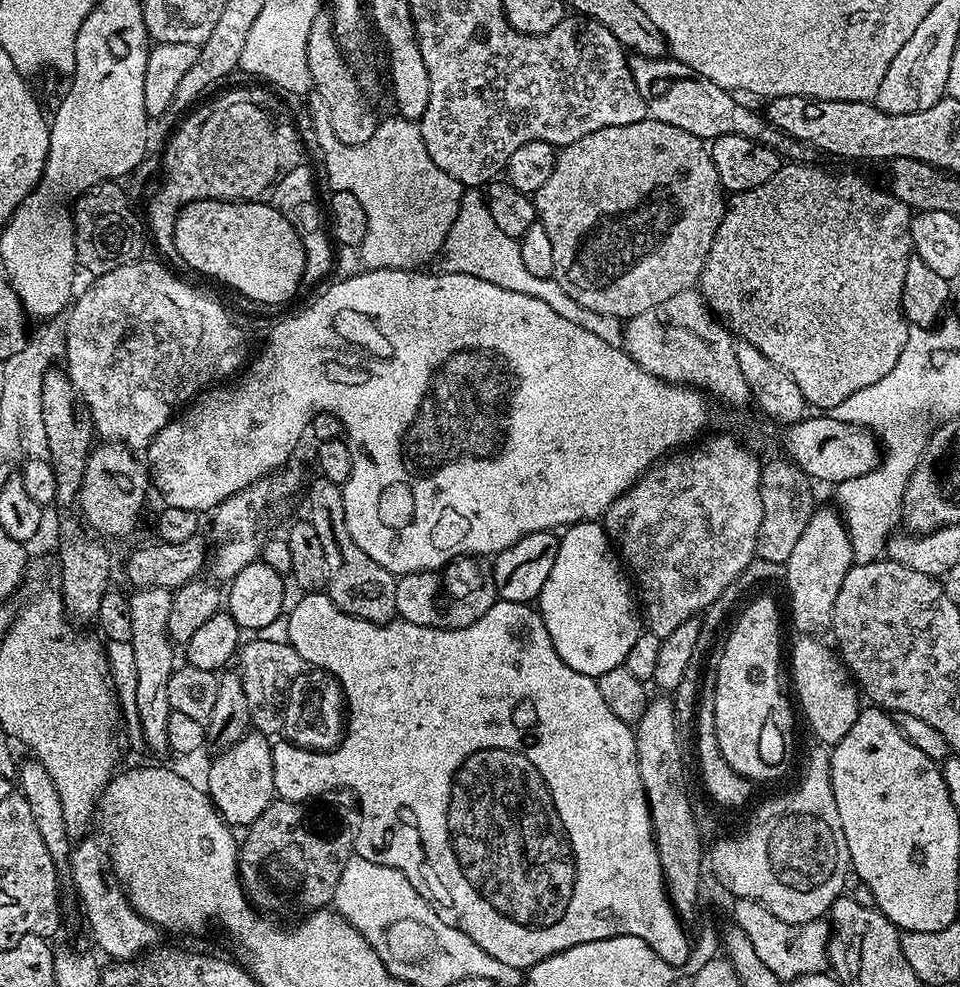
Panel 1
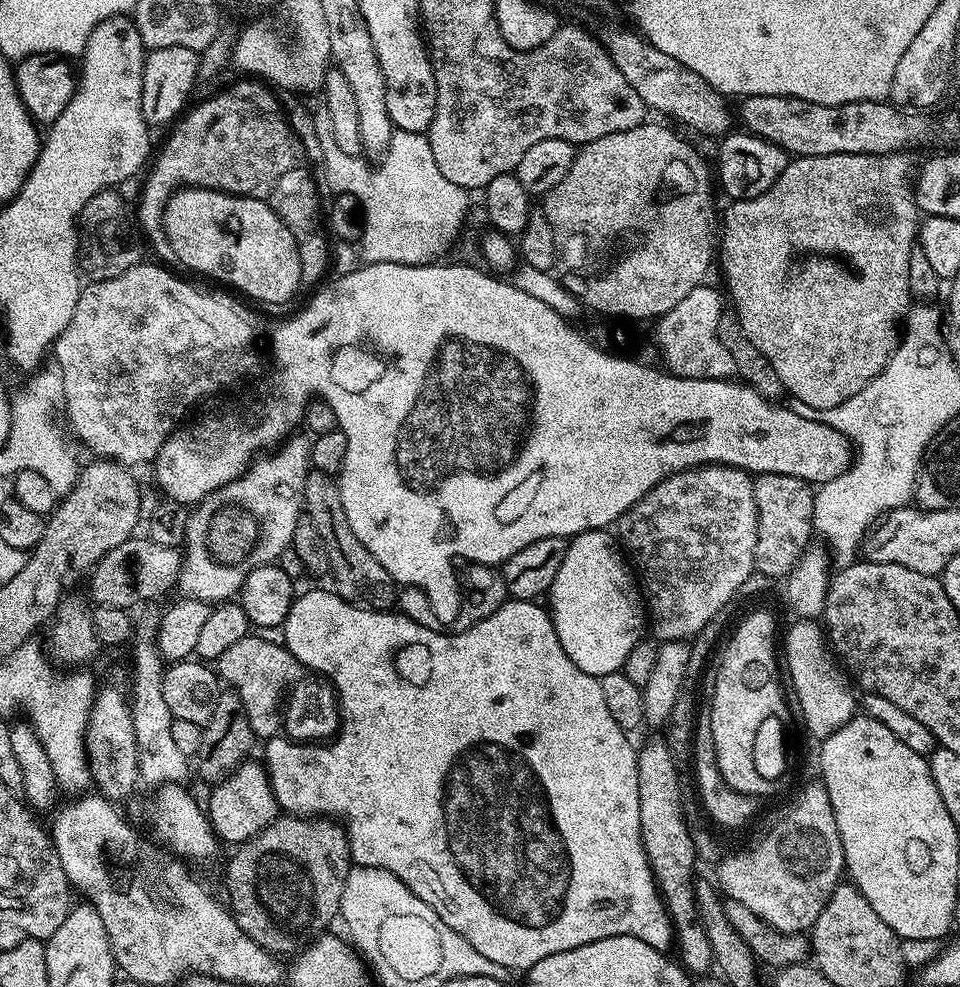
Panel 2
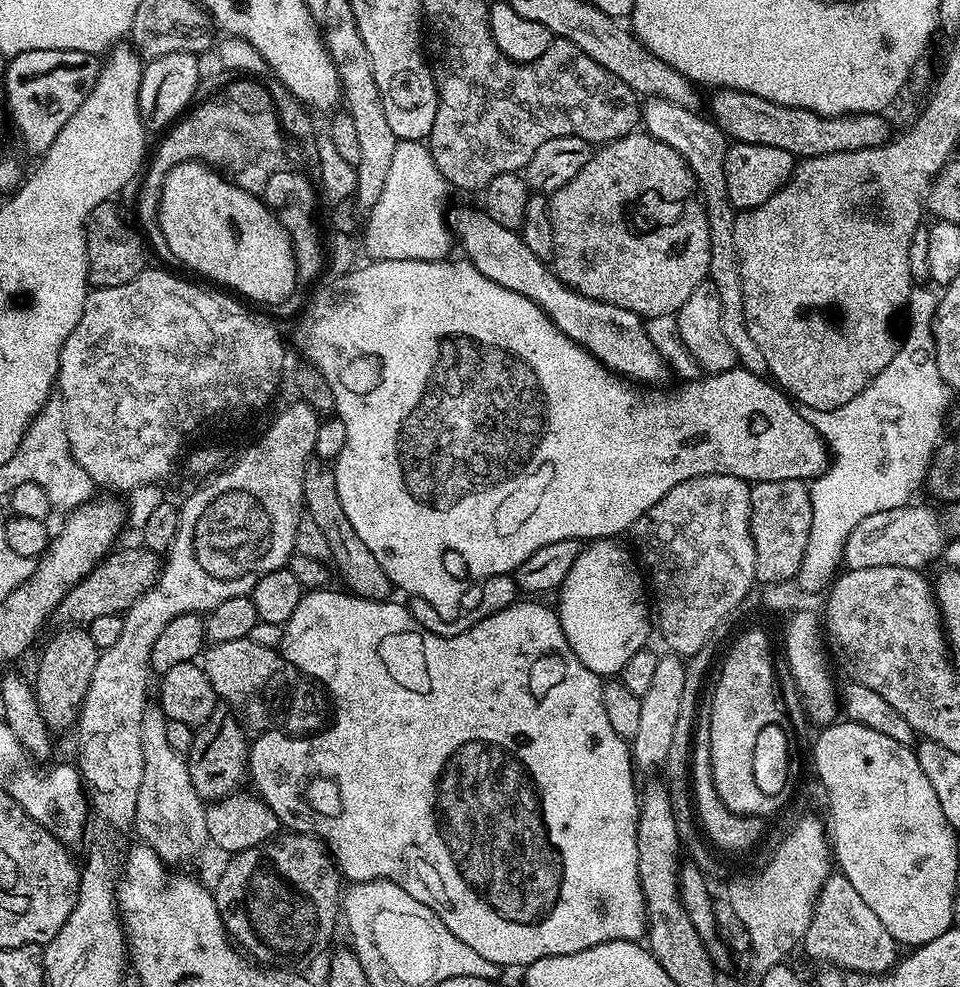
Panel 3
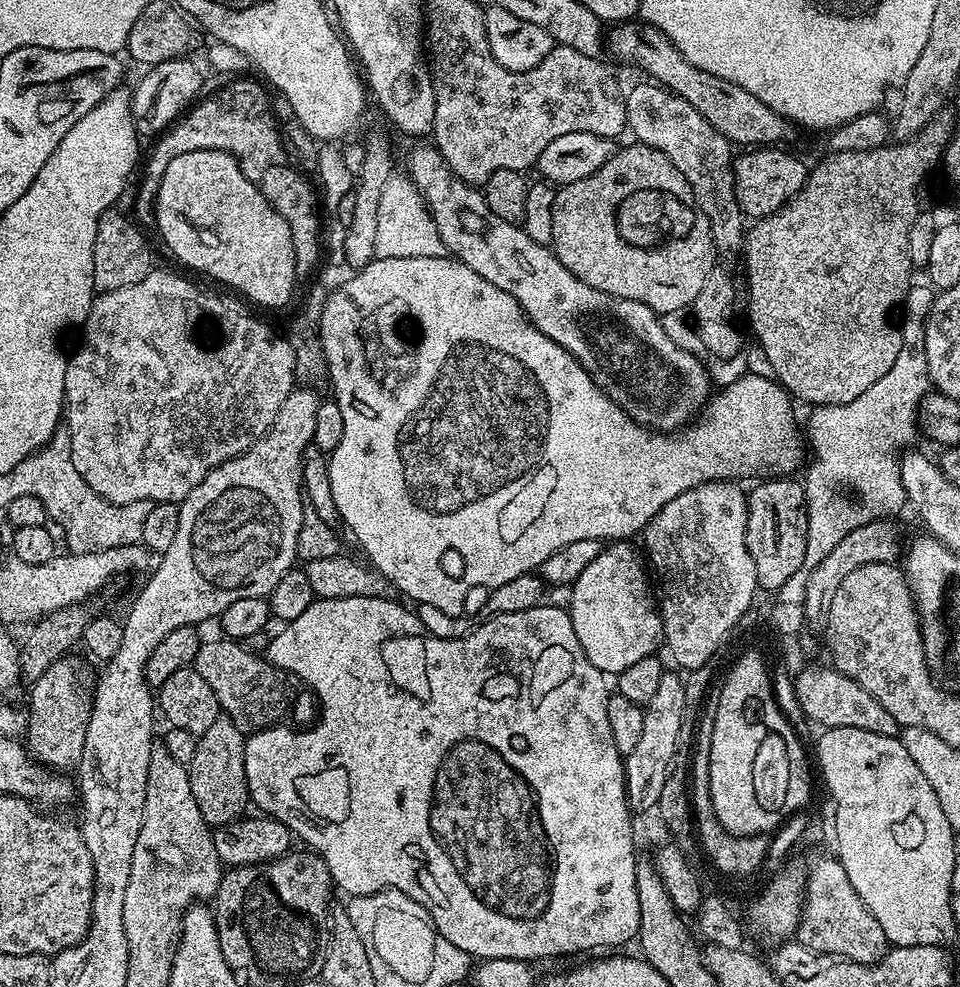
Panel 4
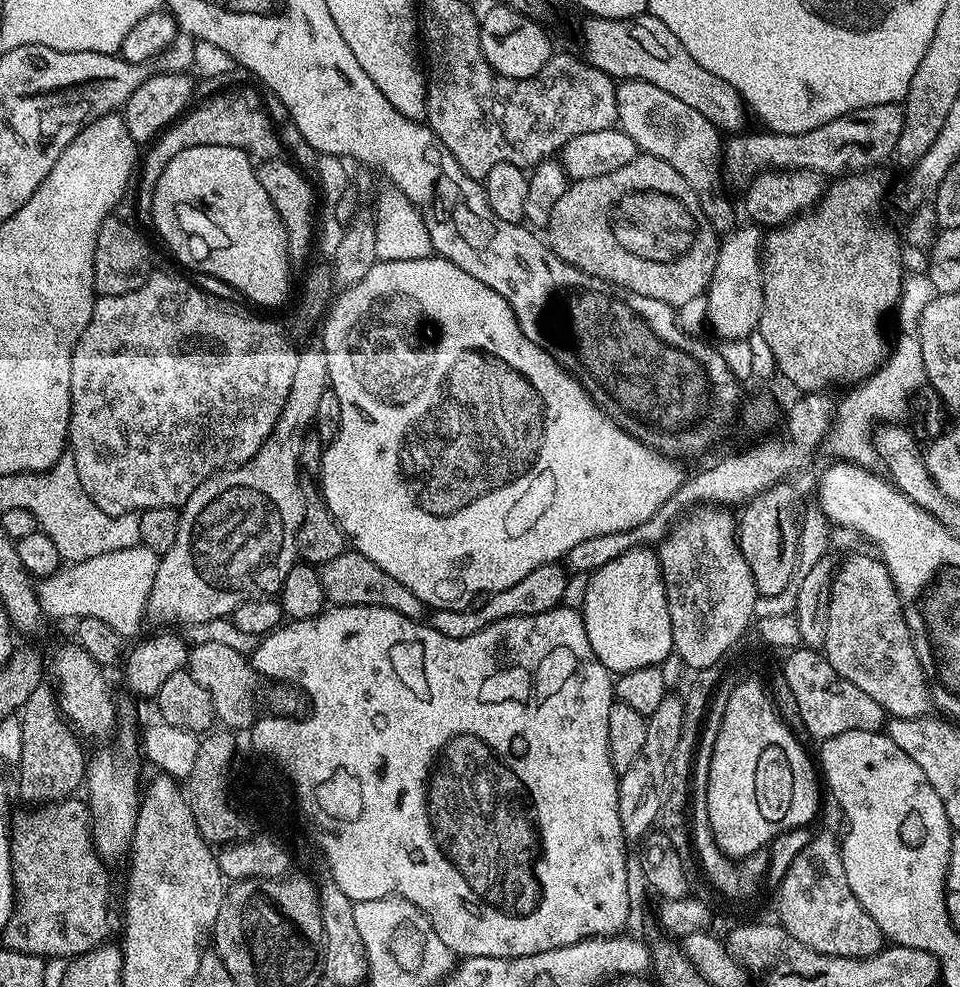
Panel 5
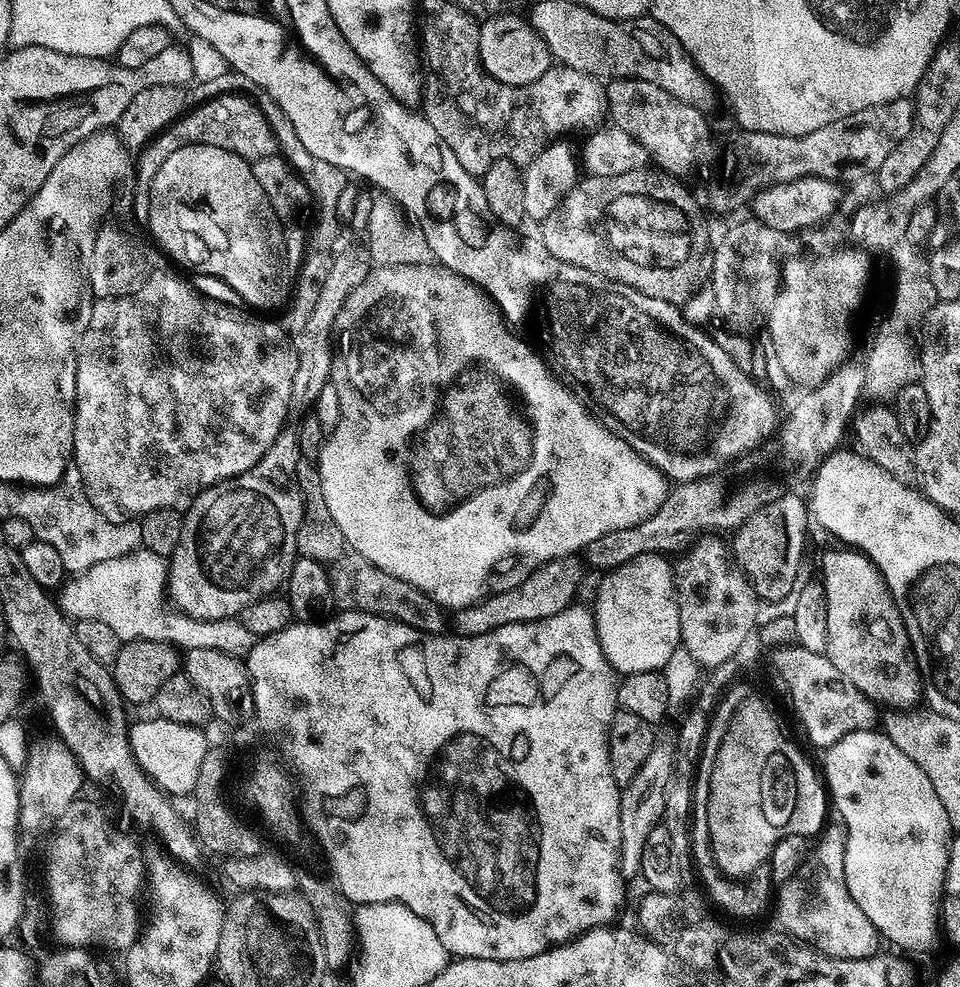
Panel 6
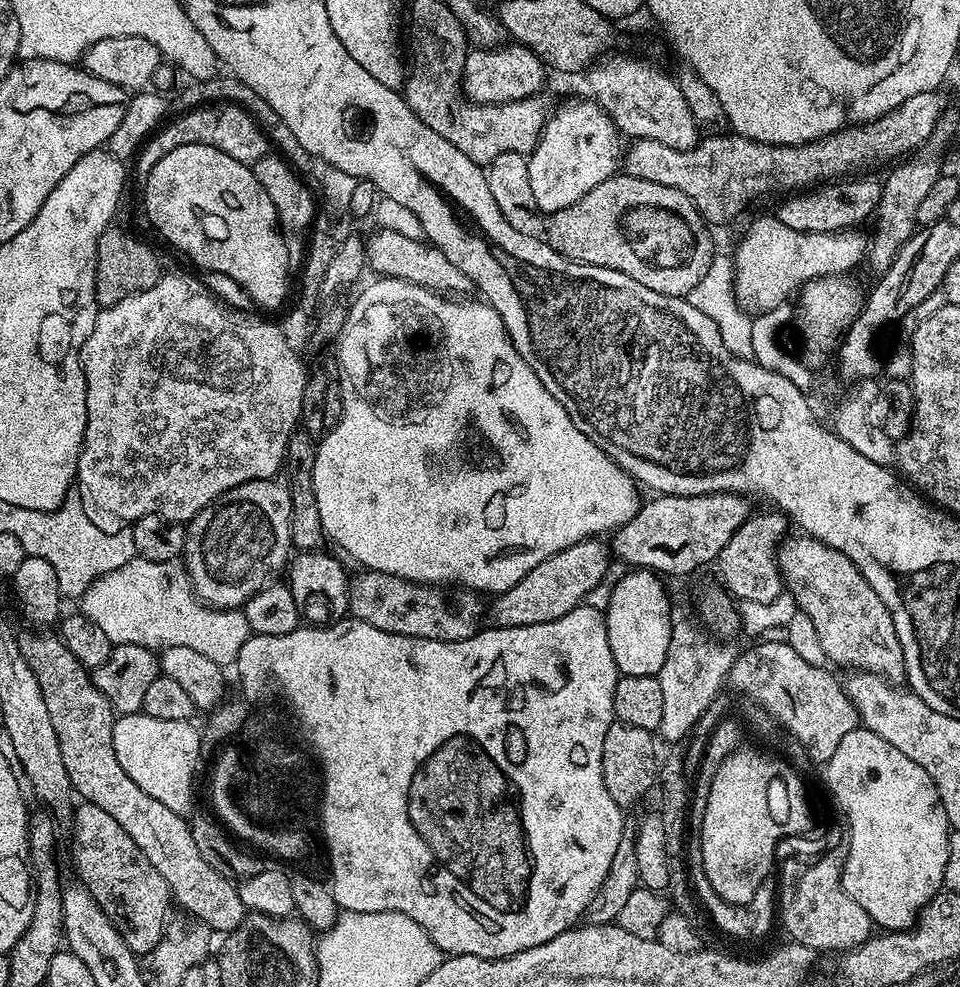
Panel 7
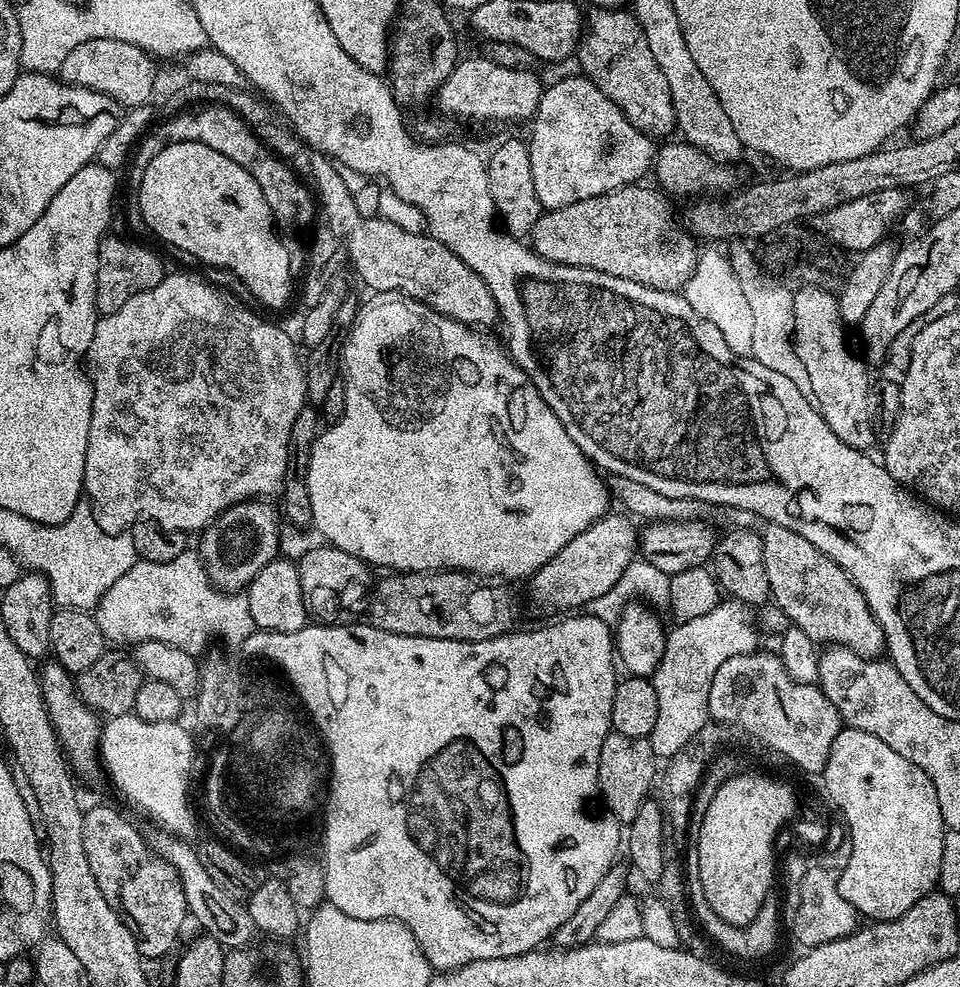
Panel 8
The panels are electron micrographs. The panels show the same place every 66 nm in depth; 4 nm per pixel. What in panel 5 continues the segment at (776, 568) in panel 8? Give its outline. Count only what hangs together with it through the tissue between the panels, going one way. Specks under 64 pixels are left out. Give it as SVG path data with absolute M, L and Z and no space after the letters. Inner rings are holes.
M875 555L872 556L852 556L845 562L844 568L837 567L835 569L832 577L832 597L830 598L830 606L826 617L826 642L822 649L823 655L828 657L830 666L834 666L834 670L838 670L838 674L842 674L842 678L854 682L854 686L858 686L858 690L866 690L866 694L870 694L870 698L874 698L874 702L878 702L878 706L882 706L889 717L918 718L919 716L927 716L933 707L932 694L928 686L928 679L924 677L922 662L918 662L918 654L914 650L912 635L904 617L904 608L900 605L900 599L896 593L894 582L888 573L887 566L884 565L883 560Z

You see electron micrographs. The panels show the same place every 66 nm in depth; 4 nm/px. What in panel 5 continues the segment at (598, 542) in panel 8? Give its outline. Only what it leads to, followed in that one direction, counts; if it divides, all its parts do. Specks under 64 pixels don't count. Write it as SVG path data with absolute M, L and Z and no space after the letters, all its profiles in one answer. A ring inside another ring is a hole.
M559 563L543 564L538 566L538 570L530 570L530 574L526 574L526 578L522 578L522 582L514 582L514 586L510 586L506 590L491 593L485 599L488 601L481 608L473 607L471 610L442 608L431 613L430 623L433 628L450 638L466 638L470 634L482 630L486 625L493 624L495 620L511 616L525 616L526 614L542 614L546 610L561 607L565 603L564 591L568 588L567 578L569 579L565 569Z

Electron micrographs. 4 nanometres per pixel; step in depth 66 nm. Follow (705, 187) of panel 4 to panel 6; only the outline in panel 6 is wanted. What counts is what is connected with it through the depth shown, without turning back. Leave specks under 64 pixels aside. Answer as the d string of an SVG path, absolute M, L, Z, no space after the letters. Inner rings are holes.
M612 78L607 81L607 115L615 127L636 136L653 157L665 160L667 167L688 168L708 152L708 119L694 106L671 96L662 86L637 78Z

